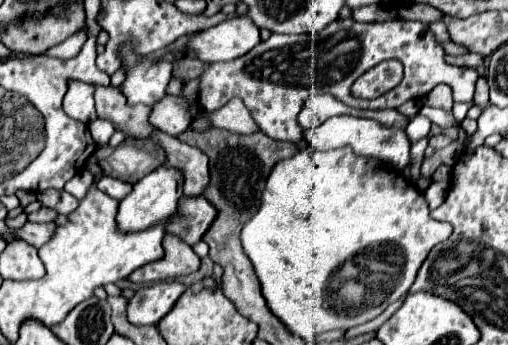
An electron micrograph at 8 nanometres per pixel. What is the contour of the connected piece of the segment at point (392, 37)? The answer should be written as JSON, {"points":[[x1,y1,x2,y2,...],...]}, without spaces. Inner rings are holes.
{"points":[[336,20,334,24,326,26,320,34,271,34,271,36,256,45,248,56,242,56,236,60,228,62,218,62,209,64,206,72,202,74,202,82,200,82,200,106,204,110,218,110,220,106,224,106,228,100,232,98,240,98,244,100,246,108,250,110,254,122,258,124,258,128,262,132,266,132,270,138,274,140,288,140,288,142,300,142,304,140,304,132,296,120,298,112,302,110,304,100,314,94,314,92,324,92,326,80,326,94,332,94,334,98,342,98,344,104,354,106,354,108,362,108,362,110,382,110,382,108,398,108,400,104,404,104,410,98,422,98,424,94,428,94,436,84,450,84,452,92,454,92,454,100,456,102,472,102,472,94,474,94,474,84,478,80,478,72,474,68,458,68,446,62,446,52,442,50,442,46,438,46,432,38,432,34,428,34,428,24,422,22,412,22,412,20,392,20,392,22,378,22,378,24,360,24,356,20],[388,58,396,58,404,64,404,78,402,82,388,94,384,94,378,100,354,100,350,96,350,84,368,68,372,68,374,64,380,64,382,60]]}

